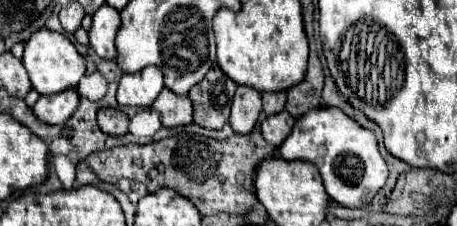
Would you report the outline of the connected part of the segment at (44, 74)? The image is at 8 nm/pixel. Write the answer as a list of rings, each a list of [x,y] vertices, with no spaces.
[[[41,29],[31,35],[31,39],[25,43],[23,53],[23,65],[27,69],[27,75],[31,79],[33,89],[39,95],[53,95],[65,89],[75,89],[79,85],[79,79],[85,75],[85,59],[79,55],[75,45],[63,35],[49,29]]]

